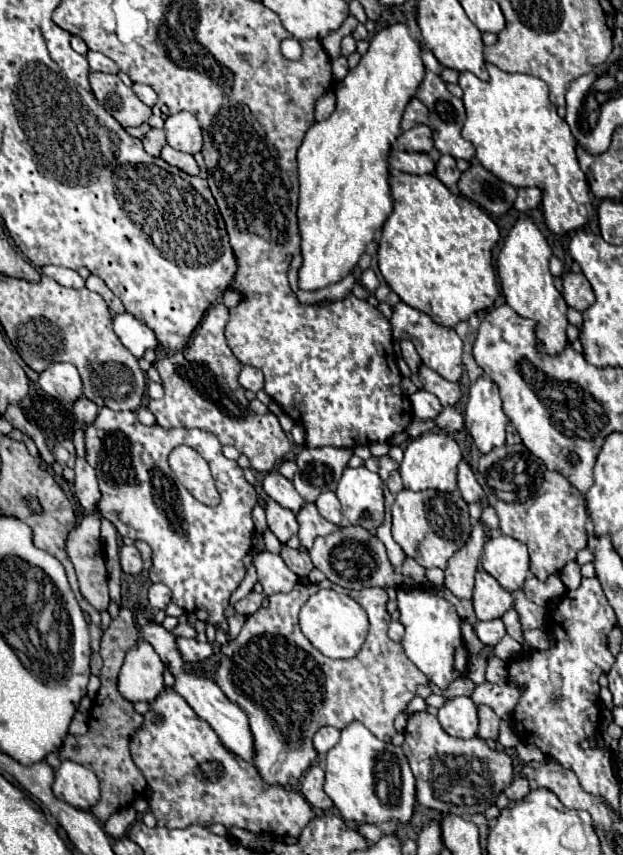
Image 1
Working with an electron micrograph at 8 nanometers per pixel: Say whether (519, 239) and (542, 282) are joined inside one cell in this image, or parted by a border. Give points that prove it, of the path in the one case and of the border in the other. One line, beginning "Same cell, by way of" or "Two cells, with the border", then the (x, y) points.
Same cell, by way of (511, 258)

